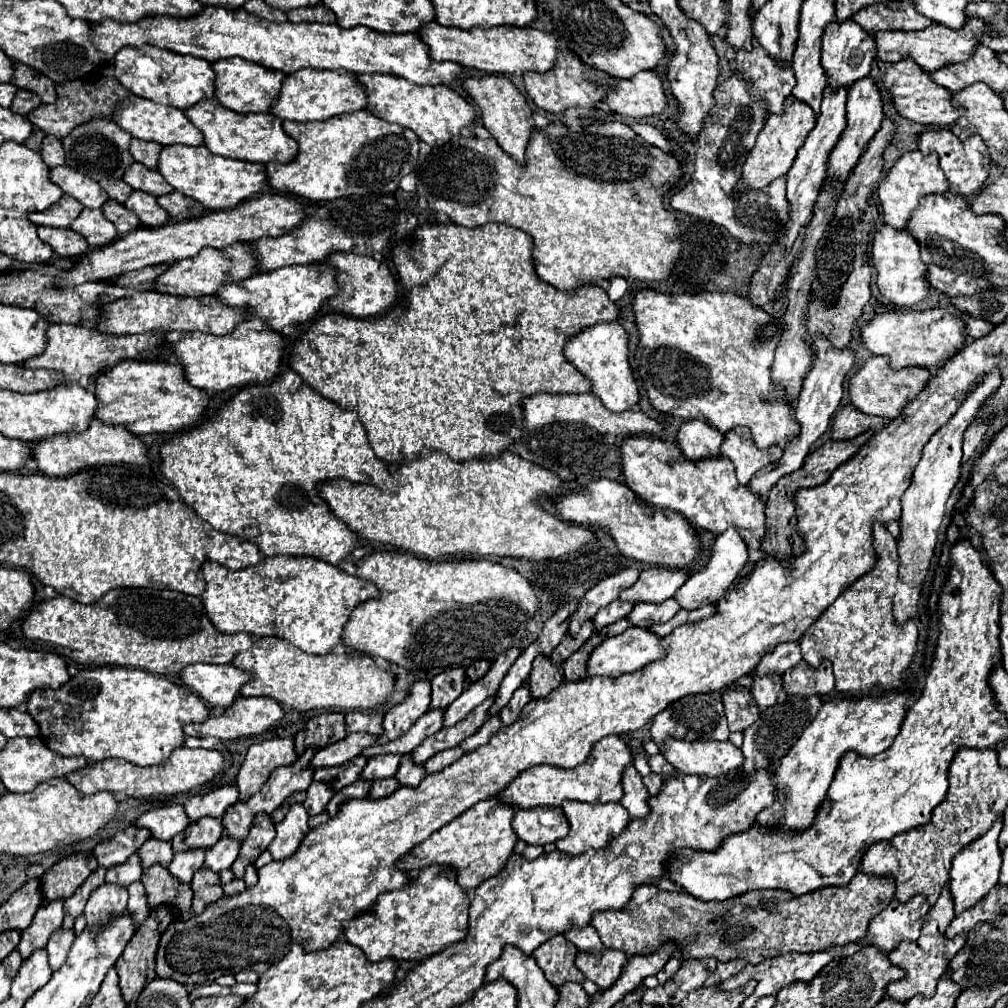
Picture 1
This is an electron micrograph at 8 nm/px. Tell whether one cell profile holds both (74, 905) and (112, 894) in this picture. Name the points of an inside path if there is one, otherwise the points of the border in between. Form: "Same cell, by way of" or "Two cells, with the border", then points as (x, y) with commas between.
Two cells, with the border (84, 915), (84, 908), (91, 893), (106, 882)

